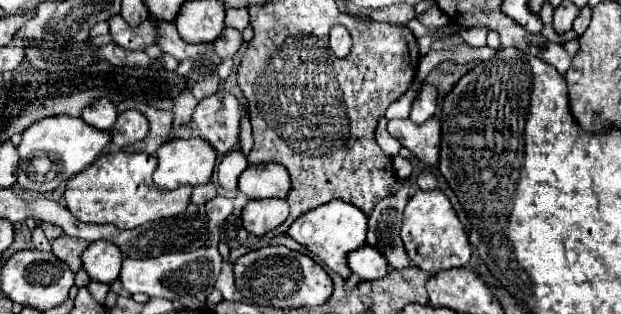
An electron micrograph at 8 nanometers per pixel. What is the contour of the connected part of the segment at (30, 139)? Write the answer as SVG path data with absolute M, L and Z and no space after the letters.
M54 116L44 118L30 126L22 134L22 142L18 146L20 162L18 162L18 186L36 192L50 192L62 182L70 180L86 166L90 166L108 146L110 132L92 128L82 122L82 118L74 116Z

